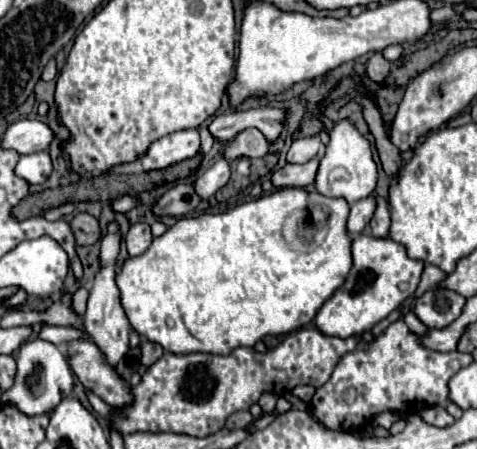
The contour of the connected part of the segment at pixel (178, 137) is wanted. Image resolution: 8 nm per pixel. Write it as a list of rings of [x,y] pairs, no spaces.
[[[179,130],[155,140],[149,146],[147,154],[143,156],[141,164],[145,170],[161,170],[175,162],[197,156],[199,148],[201,148],[199,130]]]

